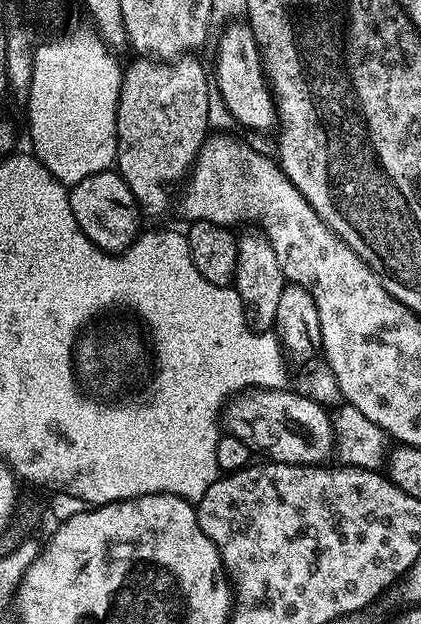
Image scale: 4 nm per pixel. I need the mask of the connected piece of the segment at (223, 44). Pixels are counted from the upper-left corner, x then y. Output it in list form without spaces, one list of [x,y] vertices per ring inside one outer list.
[[[239,20],[222,34],[218,42],[218,59],[212,66],[212,78],[216,83],[216,94],[222,97],[226,110],[242,126],[250,130],[266,130],[276,122],[276,107],[270,84],[266,80],[266,71],[258,51],[252,28],[245,21]]]

